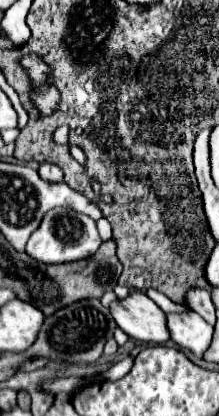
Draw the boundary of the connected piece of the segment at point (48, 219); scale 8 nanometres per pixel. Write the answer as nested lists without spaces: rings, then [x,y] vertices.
[[[56,206],[48,210],[48,214],[44,214],[40,226],[34,230],[34,234],[26,244],[26,252],[34,260],[40,260],[44,264],[60,264],[60,262],[72,262],[76,258],[88,258],[100,244],[102,240],[98,236],[96,222],[90,216],[80,214],[66,206]]]

